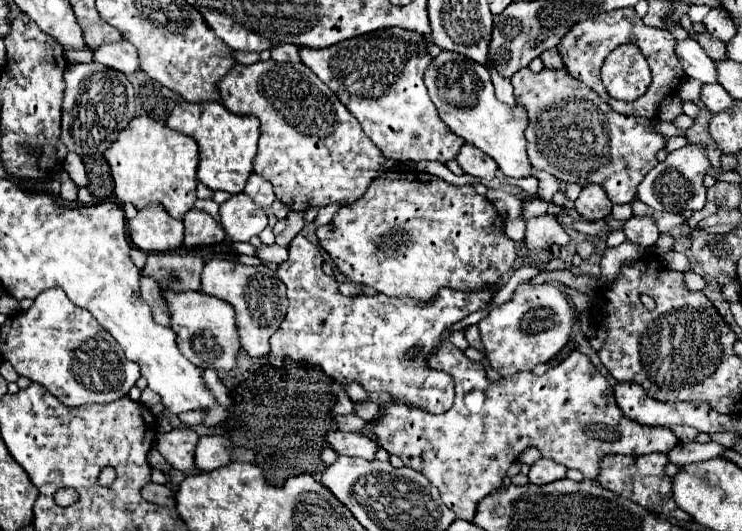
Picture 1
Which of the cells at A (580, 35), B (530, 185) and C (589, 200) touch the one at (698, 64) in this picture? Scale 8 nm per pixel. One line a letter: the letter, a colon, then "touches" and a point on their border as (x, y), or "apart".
A: touches (679, 59)
B: apart
C: apart

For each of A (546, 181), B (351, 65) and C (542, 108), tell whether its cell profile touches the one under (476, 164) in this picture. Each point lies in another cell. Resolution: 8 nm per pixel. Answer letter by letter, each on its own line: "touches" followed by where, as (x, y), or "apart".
A: apart
B: touches (459, 151)
C: apart

